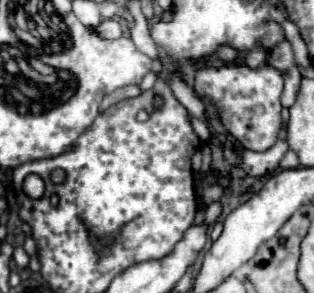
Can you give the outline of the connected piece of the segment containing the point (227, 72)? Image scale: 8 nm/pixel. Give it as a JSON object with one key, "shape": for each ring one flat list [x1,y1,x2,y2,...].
{"shape":[[226,64,222,68,200,68,196,74,194,90,198,96,206,96,218,110,220,122,226,126,226,130,242,142,246,150,268,150,278,140,280,130,280,94,284,88,282,74,264,64,256,70,250,70,248,66,236,66]]}

